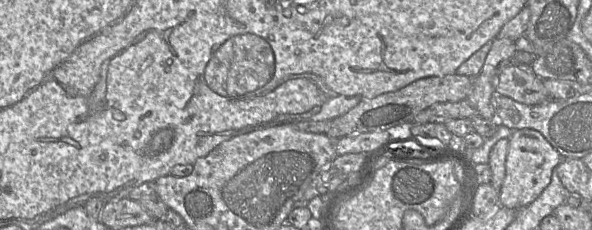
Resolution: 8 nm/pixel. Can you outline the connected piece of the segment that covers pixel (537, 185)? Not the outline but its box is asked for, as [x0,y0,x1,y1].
[499,131,562,210]

